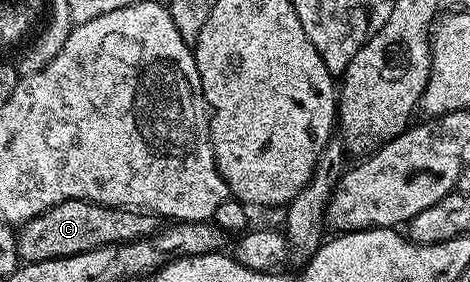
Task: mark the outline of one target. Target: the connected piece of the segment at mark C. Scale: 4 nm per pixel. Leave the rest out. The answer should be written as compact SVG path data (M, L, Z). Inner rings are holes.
M69 198L67 202L56 204L51 210L46 210L40 216L21 223L17 227L18 256L23 263L63 258L108 244L148 238L158 233L159 229L160 219L157 214L148 214L145 210L127 210L124 206L101 206L98 202L81 202L75 198Z

